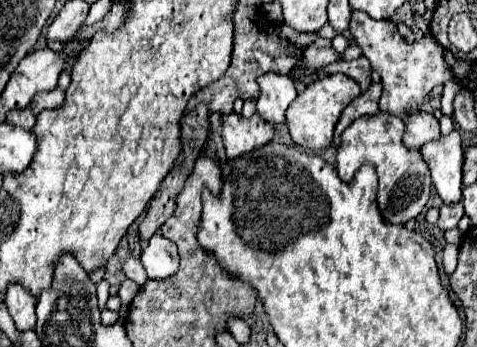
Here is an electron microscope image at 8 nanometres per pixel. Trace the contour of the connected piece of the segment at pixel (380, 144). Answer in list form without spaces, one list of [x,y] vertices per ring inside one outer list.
[[[377,113],[373,117],[363,117],[351,123],[341,133],[341,145],[337,149],[337,171],[343,181],[351,181],[355,171],[363,163],[373,163],[375,171],[379,175],[379,189],[377,189],[377,205],[381,215],[389,223],[405,225],[409,219],[415,219],[427,199],[431,189],[431,175],[427,171],[415,171],[415,151],[407,149],[401,141],[405,127],[403,121],[389,113]]]

